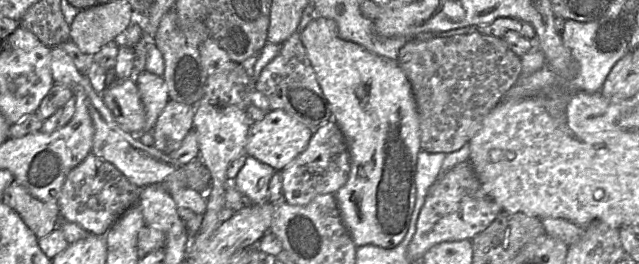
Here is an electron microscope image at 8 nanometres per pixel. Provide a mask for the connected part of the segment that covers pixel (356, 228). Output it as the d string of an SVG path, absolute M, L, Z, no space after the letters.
M312 19L300 37L317 81L330 104L332 120L344 134L349 148L349 177L334 194L342 220L357 247L394 248L409 229L416 200L415 171L421 147L419 116L411 85L397 60L379 56L359 44L341 39L334 19Z

